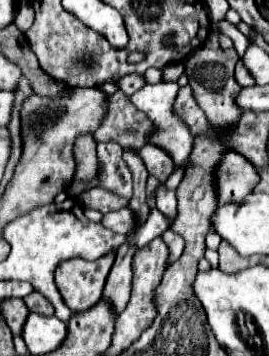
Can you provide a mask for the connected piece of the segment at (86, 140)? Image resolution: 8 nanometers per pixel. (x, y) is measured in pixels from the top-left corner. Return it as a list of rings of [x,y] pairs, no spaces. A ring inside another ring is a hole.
[[[91,134],[79,136],[75,142],[75,162],[77,162],[77,172],[75,180],[91,180],[95,176],[97,168],[97,152],[95,152],[95,140]]]

